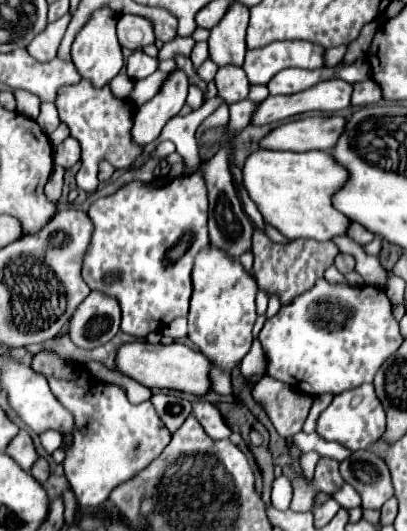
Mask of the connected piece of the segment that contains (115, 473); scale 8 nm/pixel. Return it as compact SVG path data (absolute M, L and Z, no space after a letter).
M51 351L37 353L31 367L49 379L53 395L75 417L75 439L67 449L63 467L79 507L101 505L113 487L135 477L167 447L171 433L157 417L151 401L133 405L121 387L103 385L97 379L91 379L85 367L83 373L79 373L77 365Z

